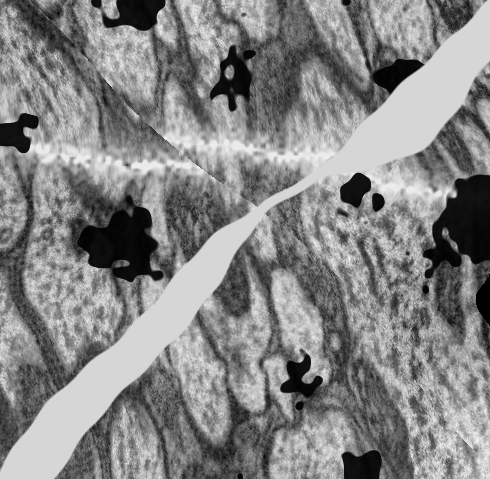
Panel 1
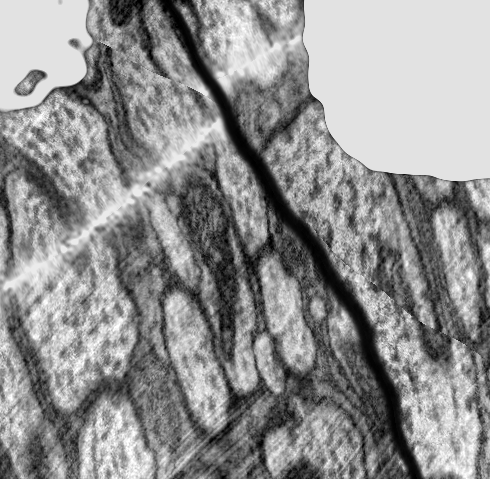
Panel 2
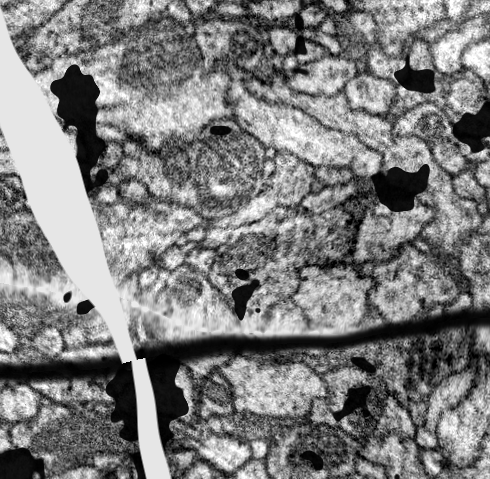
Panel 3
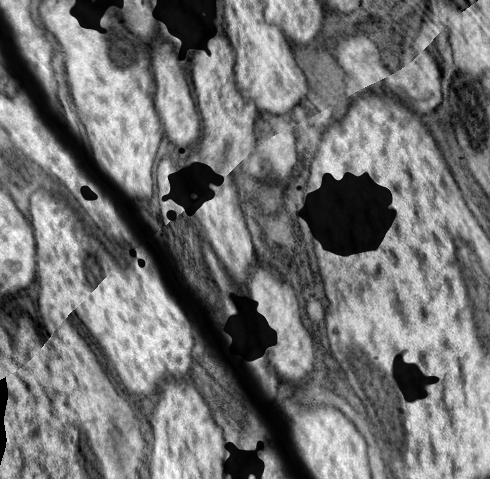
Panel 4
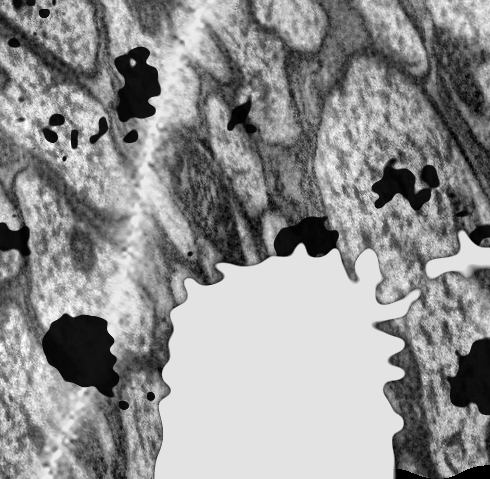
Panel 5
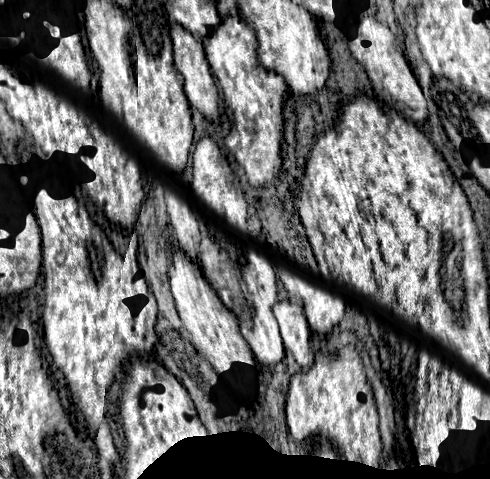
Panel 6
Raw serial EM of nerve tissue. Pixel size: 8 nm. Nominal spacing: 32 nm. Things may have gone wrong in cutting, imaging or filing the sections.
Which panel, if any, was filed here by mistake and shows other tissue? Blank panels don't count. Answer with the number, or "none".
3

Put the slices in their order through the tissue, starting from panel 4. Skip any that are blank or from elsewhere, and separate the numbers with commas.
4, 2, 5, 6, 1

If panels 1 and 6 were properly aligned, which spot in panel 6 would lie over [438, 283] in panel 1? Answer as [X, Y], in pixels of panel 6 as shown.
[441, 265]

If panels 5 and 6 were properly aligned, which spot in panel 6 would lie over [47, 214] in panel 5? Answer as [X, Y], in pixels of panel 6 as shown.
[64, 223]

